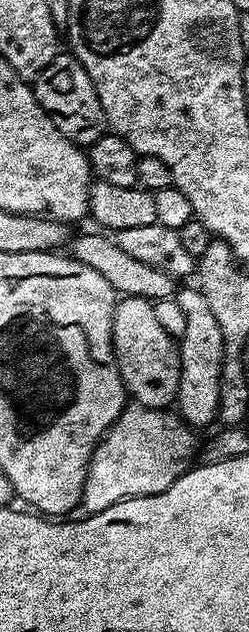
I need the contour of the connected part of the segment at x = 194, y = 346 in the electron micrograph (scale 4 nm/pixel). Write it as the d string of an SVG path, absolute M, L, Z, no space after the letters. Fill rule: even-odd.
M198 289L192 291L179 292L178 298L182 309L186 313L186 333L178 341L180 353L180 388L176 394L175 406L178 410L179 418L183 419L189 427L201 429L207 425L211 419L217 418L220 410L220 369L224 361L224 342L222 341L222 329L218 329L218 320L214 313L210 313L210 305L206 305L206 297Z

